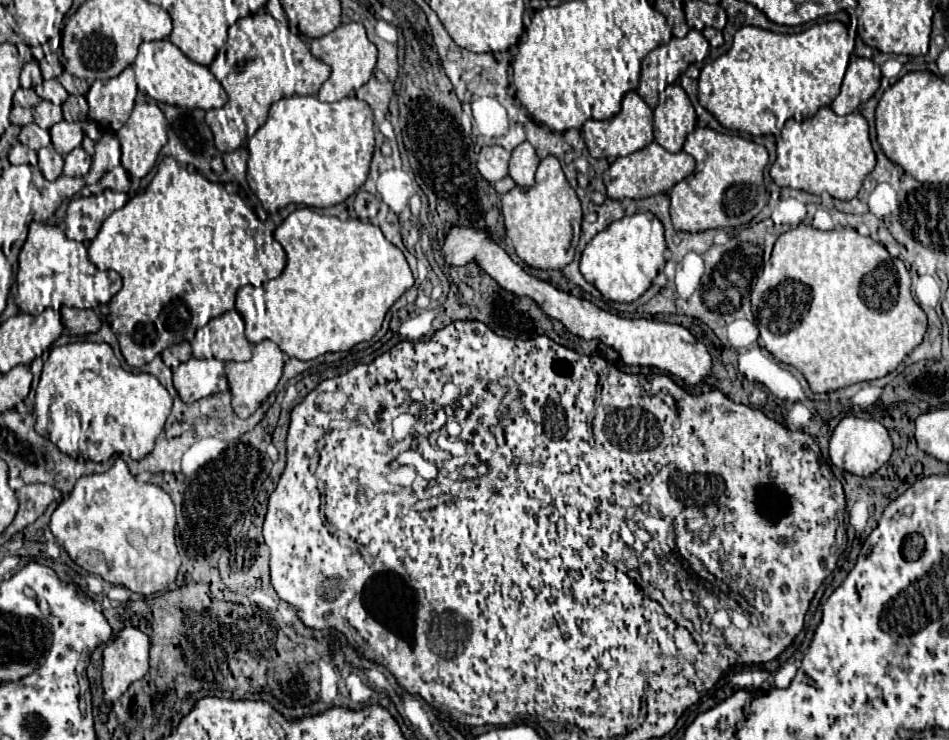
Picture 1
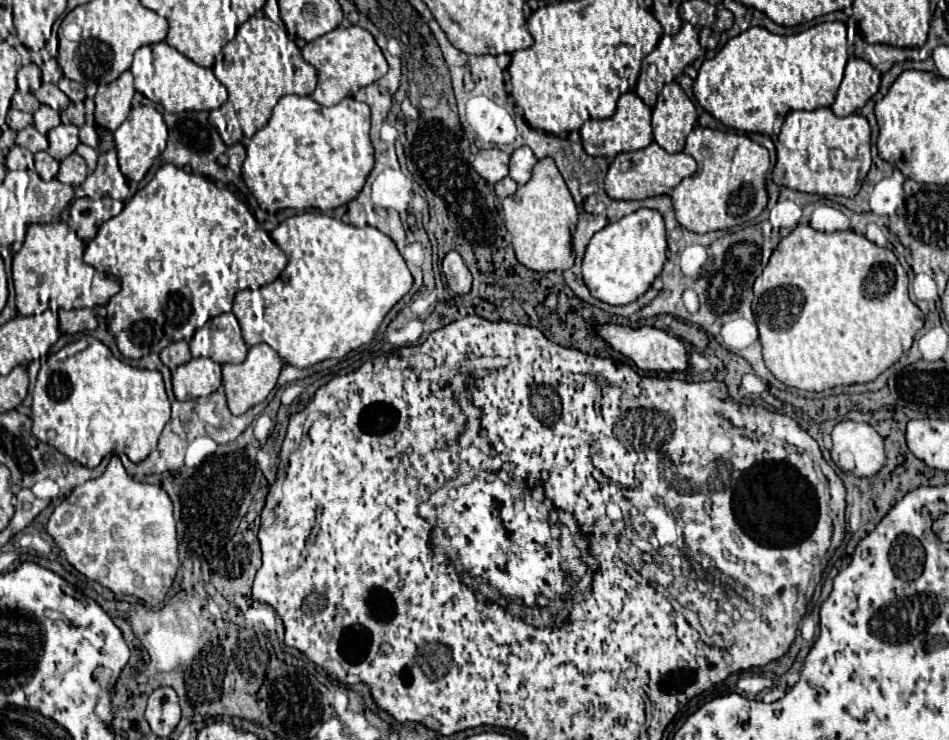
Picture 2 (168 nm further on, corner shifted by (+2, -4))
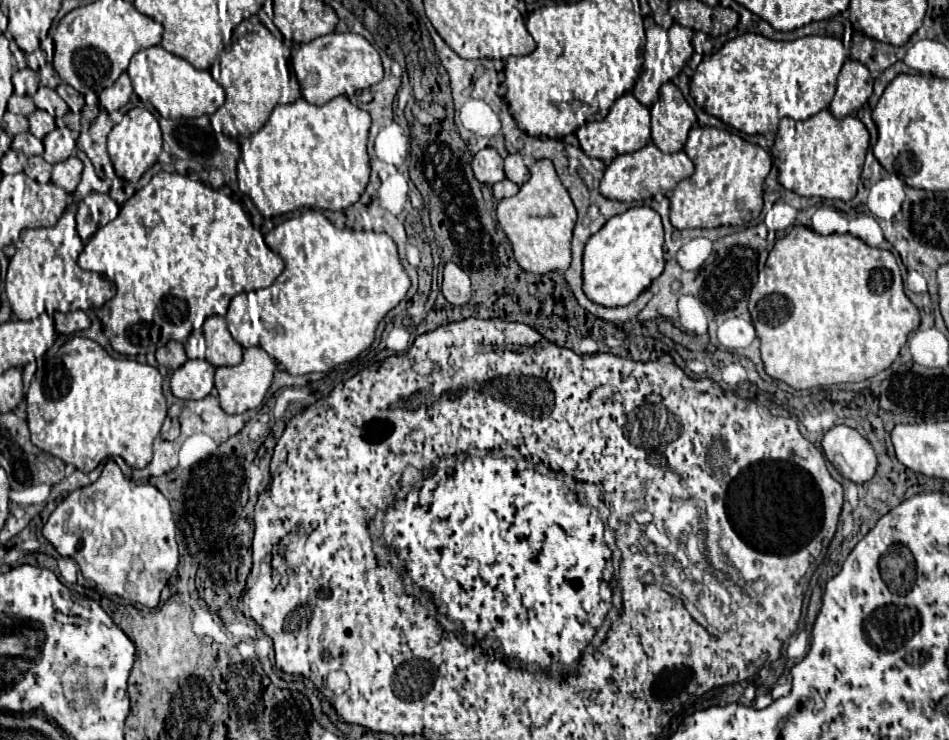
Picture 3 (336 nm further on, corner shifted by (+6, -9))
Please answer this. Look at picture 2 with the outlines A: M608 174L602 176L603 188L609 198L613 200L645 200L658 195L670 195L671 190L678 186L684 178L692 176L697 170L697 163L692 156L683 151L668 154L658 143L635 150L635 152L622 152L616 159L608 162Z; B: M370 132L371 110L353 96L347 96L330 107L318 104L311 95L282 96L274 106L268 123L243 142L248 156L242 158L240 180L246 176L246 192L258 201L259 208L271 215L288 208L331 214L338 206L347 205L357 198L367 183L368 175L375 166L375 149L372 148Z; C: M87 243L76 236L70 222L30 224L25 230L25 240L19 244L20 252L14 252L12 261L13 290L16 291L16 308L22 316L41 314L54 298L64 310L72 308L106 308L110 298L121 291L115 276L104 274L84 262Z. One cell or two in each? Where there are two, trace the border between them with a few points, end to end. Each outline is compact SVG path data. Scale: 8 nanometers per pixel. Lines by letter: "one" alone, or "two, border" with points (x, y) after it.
A: one
B: one
C: one

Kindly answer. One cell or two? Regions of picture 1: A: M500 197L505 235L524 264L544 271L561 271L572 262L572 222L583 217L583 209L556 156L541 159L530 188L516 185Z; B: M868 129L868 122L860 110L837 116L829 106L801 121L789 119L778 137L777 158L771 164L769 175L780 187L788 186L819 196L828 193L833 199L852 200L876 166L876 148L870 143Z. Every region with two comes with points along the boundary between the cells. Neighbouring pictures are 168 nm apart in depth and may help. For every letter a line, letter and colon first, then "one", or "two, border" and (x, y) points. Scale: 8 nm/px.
A: one
B: one

